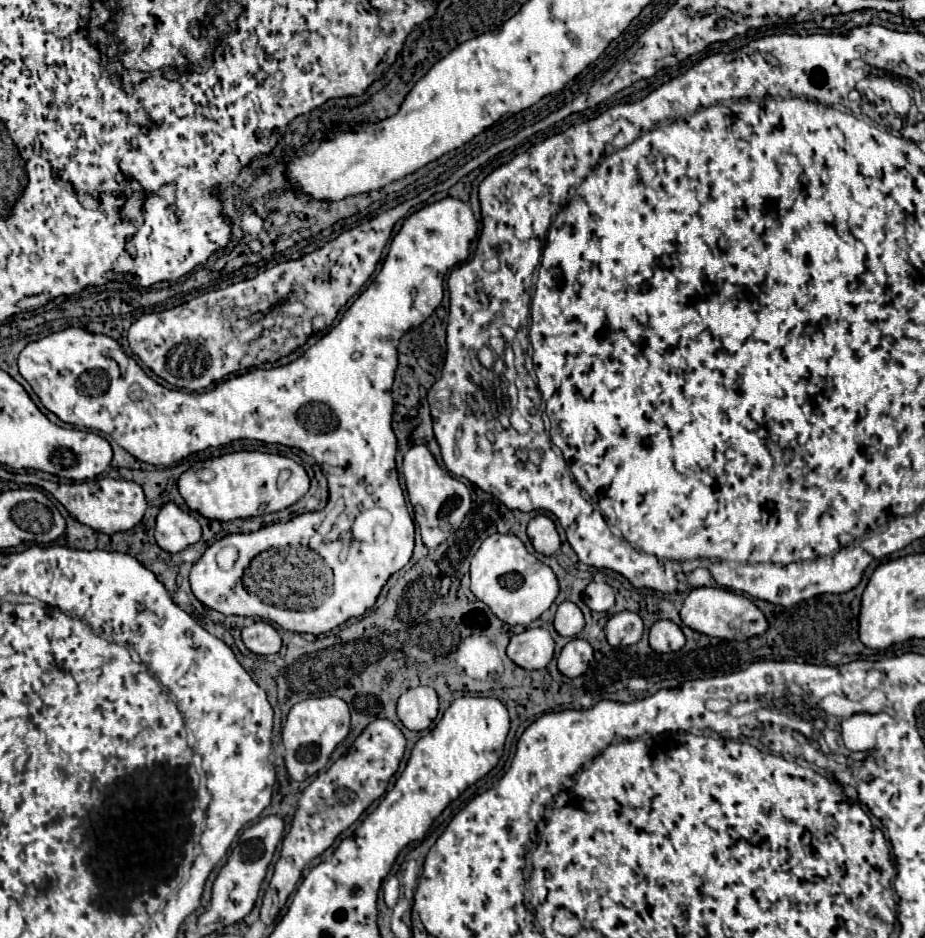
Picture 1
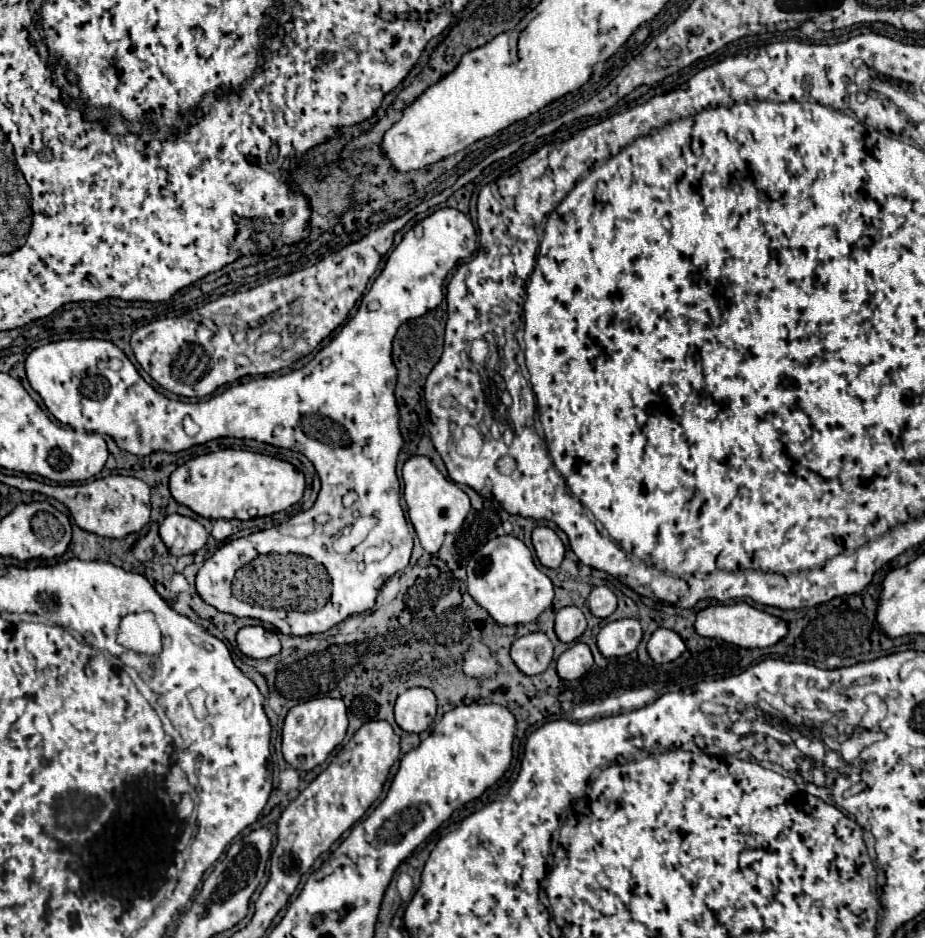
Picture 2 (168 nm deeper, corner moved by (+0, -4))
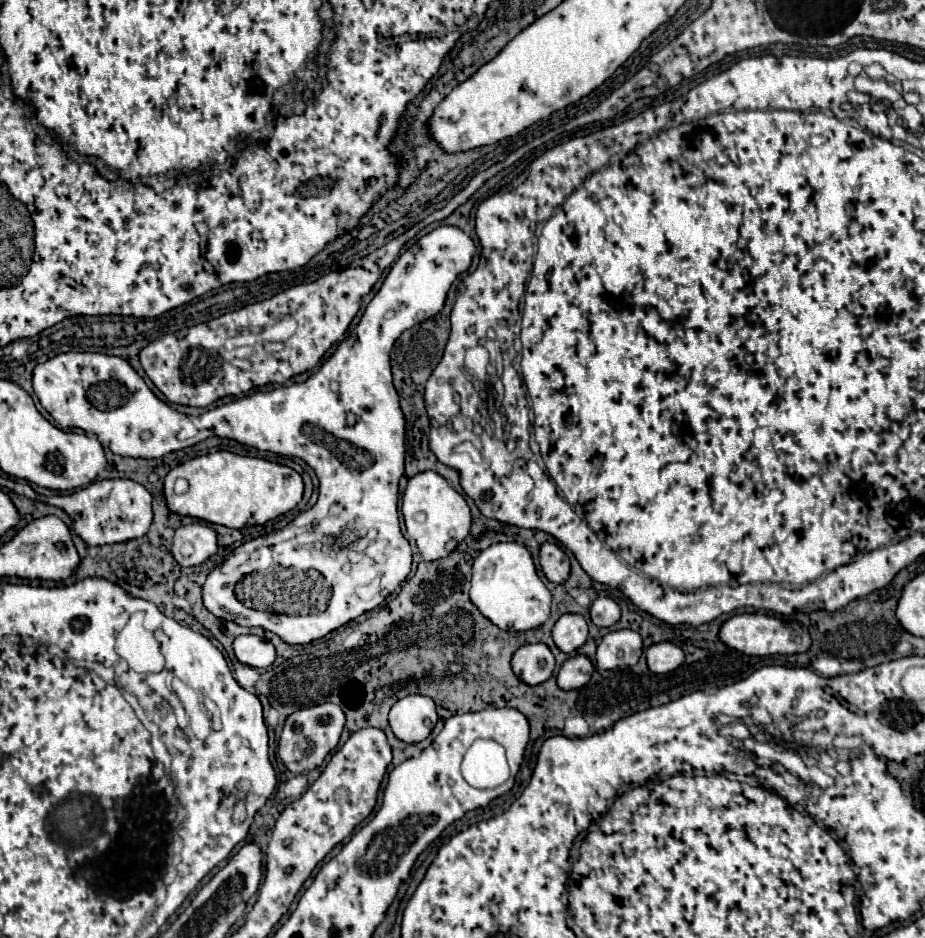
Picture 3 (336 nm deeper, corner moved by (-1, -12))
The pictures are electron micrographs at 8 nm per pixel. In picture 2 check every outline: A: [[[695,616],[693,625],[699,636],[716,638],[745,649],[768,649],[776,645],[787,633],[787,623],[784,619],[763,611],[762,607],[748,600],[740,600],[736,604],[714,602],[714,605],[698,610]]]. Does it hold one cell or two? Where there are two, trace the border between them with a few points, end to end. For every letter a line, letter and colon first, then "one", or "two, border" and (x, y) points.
A: one

